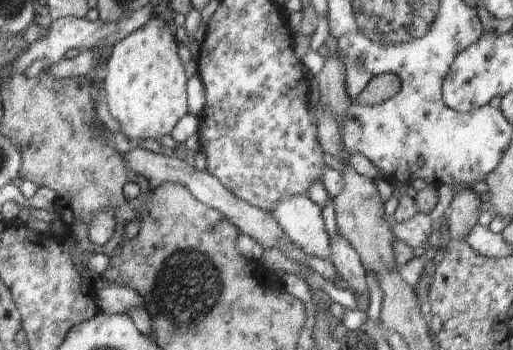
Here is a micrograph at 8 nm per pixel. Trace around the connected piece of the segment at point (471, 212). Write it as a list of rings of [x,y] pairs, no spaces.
[[[471,188],[454,195],[446,213],[447,223],[453,231],[454,239],[465,240],[471,229],[478,224],[477,220],[482,212],[479,205],[481,205],[480,195]]]

